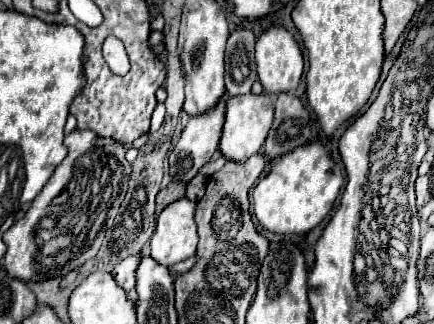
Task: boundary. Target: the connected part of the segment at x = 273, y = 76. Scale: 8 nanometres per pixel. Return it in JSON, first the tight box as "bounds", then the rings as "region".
{"bounds":[256,26,304,94],"region":[[[270,26],[256,42],[258,78],[266,92],[280,94],[298,88],[304,70],[300,46],[282,26]]]}

